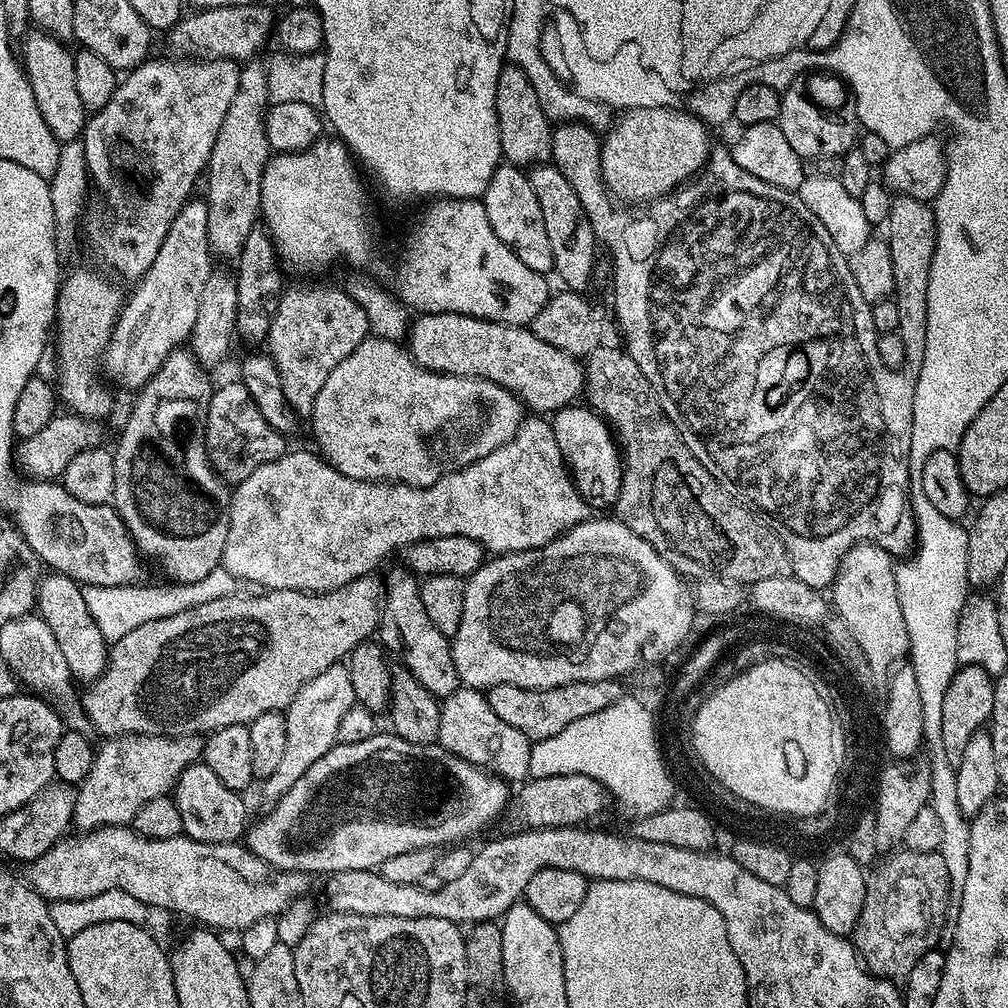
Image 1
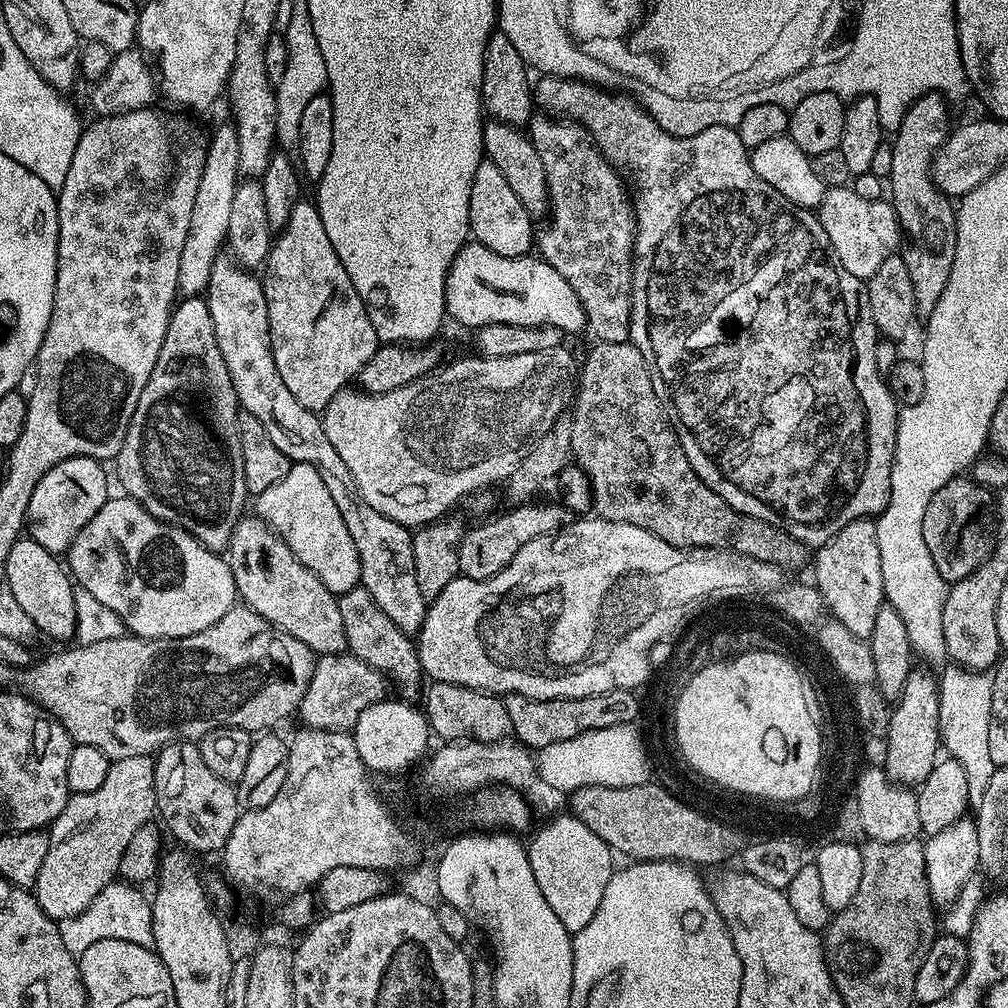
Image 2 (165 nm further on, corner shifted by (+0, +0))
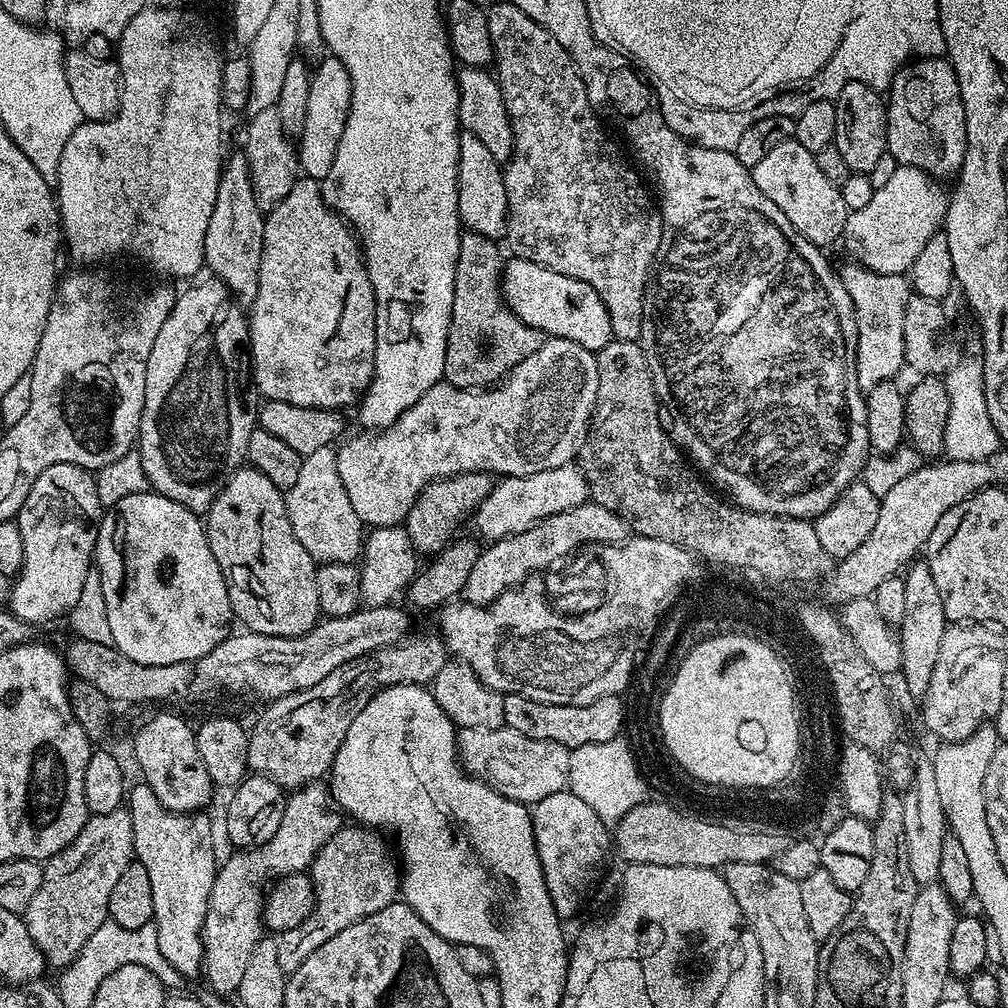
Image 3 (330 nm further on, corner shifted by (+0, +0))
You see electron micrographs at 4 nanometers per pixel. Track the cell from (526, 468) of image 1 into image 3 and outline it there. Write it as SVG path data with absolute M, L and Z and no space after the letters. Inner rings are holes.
M335 447L314 450L314 454L303 457L302 470L298 470L294 486L290 486L286 493L284 505L294 530L294 538L306 546L313 560L320 564L350 564L361 555L362 525L358 514L354 514L354 506L350 506L350 497L346 494L346 486L342 486L342 478L338 478Z

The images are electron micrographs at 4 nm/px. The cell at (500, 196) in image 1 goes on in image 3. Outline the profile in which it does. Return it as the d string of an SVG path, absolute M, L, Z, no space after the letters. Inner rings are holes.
M461 131L458 142L458 210L460 223L467 231L499 241L508 231L508 203L504 169L474 134Z

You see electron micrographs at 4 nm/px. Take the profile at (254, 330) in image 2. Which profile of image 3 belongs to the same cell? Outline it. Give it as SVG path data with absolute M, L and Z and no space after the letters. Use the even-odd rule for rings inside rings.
M236 150L236 153L229 160L227 157L222 164L218 194L214 210L210 214L210 226L206 226L204 262L207 271L212 271L209 273L226 285L233 300L241 306L251 306L258 294L265 219L265 213L254 198L244 153Z

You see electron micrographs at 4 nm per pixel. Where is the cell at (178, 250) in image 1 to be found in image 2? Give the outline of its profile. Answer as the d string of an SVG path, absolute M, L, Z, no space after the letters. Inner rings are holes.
M232 122L220 124L208 136L206 162L202 178L198 178L198 194L194 194L194 210L190 210L190 230L186 246L182 246L182 262L178 265L178 289L185 297L203 293L210 282L210 270L225 247L230 230L230 210L234 190L242 173L238 162L238 134Z

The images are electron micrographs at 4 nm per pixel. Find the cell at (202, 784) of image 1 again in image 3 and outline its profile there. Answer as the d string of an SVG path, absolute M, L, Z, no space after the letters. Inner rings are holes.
M156 712L136 732L132 740L132 752L140 767L143 783L154 790L154 795L166 810L171 812L199 812L207 809L208 799L214 793L210 774L198 754L196 733L180 716L172 712Z

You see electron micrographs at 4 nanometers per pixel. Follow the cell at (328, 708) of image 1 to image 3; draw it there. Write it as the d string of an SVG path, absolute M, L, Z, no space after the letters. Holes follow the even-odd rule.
M324 782L305 784L285 799L282 822L278 822L274 838L258 848L233 851L233 856L217 867L214 886L210 890L210 902L206 906L202 976L203 979L208 979L209 986L218 995L239 993L246 966L250 963L258 942L265 935L262 917L268 876L279 878L288 876L291 872L311 869L318 850L340 827L342 816L334 810L329 785Z

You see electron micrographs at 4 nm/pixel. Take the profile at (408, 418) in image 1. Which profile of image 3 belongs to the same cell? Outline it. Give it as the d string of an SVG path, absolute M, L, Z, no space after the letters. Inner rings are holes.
M548 338L545 339L541 348L534 350L534 354L530 354L522 362L518 362L518 366L514 366L512 371L495 386L485 386L477 390L475 388L459 388L453 384L441 382L426 389L422 398L418 398L418 402L414 402L414 406L410 406L410 410L403 412L389 428L377 431L375 434L364 434L368 436L356 436L353 440L345 439L336 448L338 478L342 478L342 486L346 486L346 494L350 497L350 506L354 506L354 514L358 514L361 525L372 528L394 528L407 521L418 494L427 484L433 484L436 480L445 480L448 476L457 476L467 472L490 472L500 478L525 476L526 474L538 474L542 470L554 470L563 464L573 463L579 457L580 449L583 448L584 440L588 436L588 425L592 422L592 411L596 408L599 381L596 353L586 350L586 346L578 346L578 342Z

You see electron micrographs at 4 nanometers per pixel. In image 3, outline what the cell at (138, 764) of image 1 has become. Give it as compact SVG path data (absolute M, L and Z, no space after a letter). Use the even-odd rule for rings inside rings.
M127 807L110 810L110 814L89 815L78 838L44 864L44 881L38 894L22 913L30 938L42 950L45 961L56 970L67 968L82 950L86 938L109 919L110 893L122 870L134 863L134 826Z

